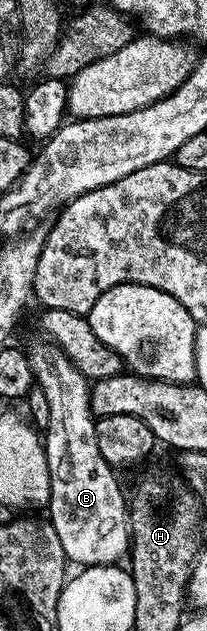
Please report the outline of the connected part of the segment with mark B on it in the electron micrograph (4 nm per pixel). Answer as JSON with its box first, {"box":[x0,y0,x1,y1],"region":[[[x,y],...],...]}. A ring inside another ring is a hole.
{"box":[28,342,131,566],"region":[[[44,342],[45,344],[37,344],[33,348],[33,352],[28,353],[31,362],[31,370],[36,387],[43,390],[43,394],[47,397],[47,426],[43,429],[43,441],[46,450],[47,467],[50,471],[50,500],[47,505],[47,519],[49,523],[55,526],[55,534],[59,534],[59,543],[63,545],[66,561],[77,563],[77,566],[88,566],[90,564],[116,564],[120,565],[130,555],[131,537],[130,537],[130,509],[127,507],[127,492],[121,489],[121,484],[117,481],[118,473],[113,465],[107,462],[107,458],[103,458],[103,454],[99,454],[99,438],[95,434],[95,426],[97,420],[91,410],[91,394],[89,389],[91,382],[77,367],[66,358],[63,350],[52,342]]]}

